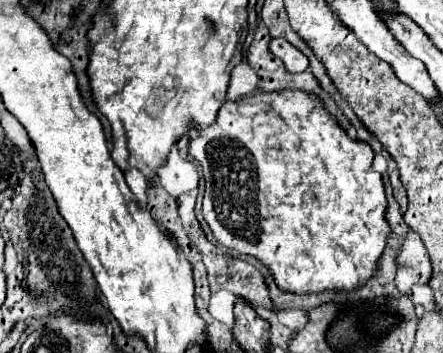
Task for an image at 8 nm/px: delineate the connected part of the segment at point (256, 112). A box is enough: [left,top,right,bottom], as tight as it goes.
[190,90,390,294]

